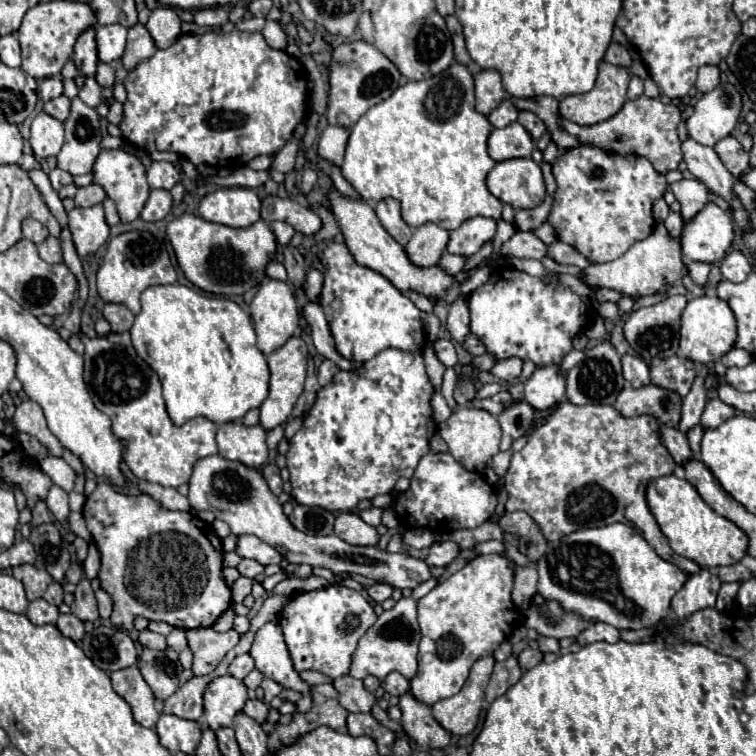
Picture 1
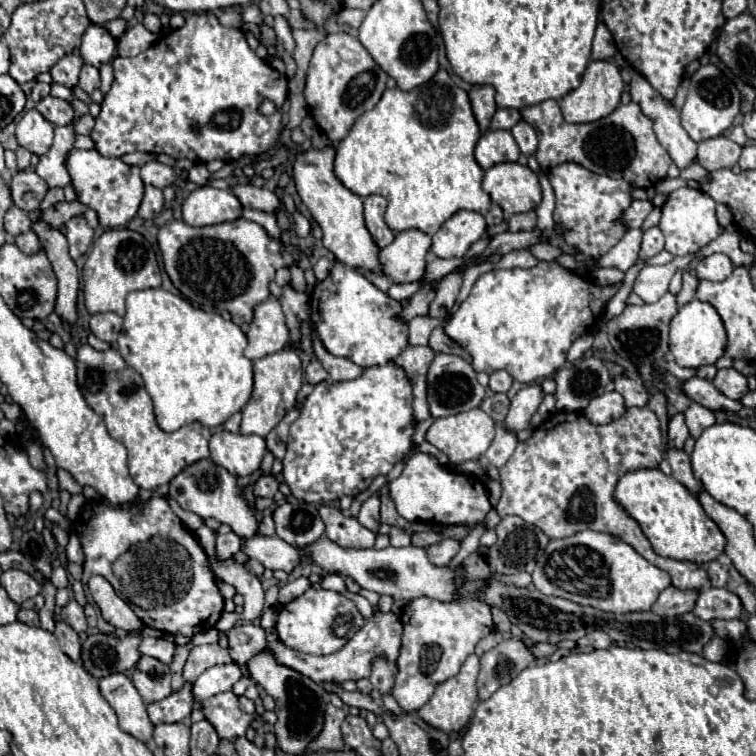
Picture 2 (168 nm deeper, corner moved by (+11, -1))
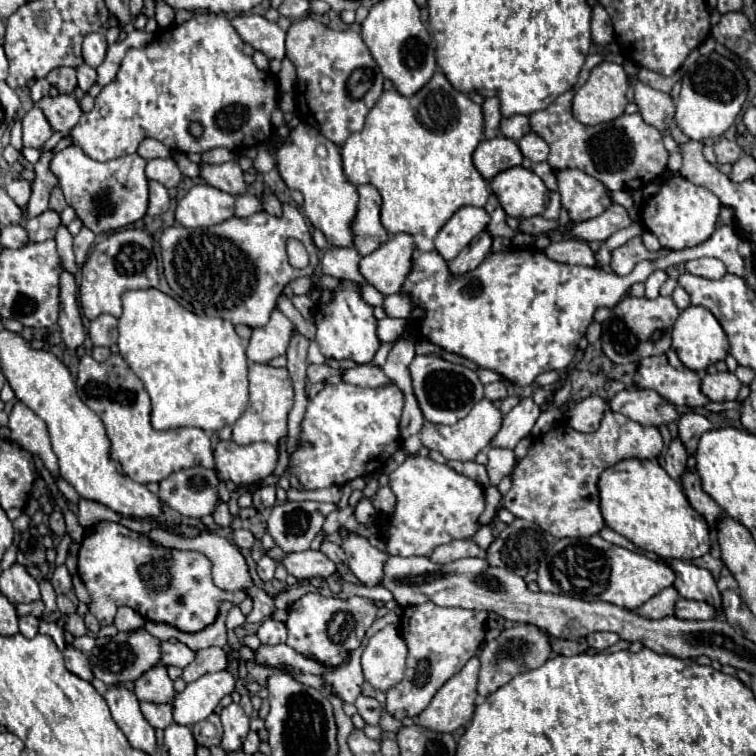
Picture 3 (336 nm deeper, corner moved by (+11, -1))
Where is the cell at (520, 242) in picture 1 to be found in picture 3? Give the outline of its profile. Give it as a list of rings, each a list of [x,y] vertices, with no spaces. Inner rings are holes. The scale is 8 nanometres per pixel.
[[[553,240],[543,252],[555,262],[595,266],[593,250],[589,248],[587,242],[581,242],[581,240],[561,240],[561,242]]]

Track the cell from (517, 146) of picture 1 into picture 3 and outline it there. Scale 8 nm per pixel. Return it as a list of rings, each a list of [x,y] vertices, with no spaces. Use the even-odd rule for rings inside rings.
[[[495,136],[491,140],[483,140],[475,154],[473,154],[473,162],[475,168],[481,172],[481,176],[485,180],[491,180],[495,174],[519,166],[523,160],[523,154],[517,146],[515,140],[505,138],[505,136]]]

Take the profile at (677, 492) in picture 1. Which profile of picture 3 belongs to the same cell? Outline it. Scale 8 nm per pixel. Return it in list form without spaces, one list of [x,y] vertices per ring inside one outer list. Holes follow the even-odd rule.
[[[623,460],[607,468],[599,478],[601,514],[607,528],[623,534],[635,546],[661,558],[693,560],[711,550],[707,520],[689,504],[679,482],[675,482],[657,460]]]

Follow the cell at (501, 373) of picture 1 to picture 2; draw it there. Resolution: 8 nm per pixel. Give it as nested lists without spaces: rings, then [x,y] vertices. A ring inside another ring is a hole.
[[[499,370],[499,372],[493,372],[491,374],[491,380],[489,380],[489,390],[491,392],[507,392],[513,384],[513,378],[509,372],[505,370]]]

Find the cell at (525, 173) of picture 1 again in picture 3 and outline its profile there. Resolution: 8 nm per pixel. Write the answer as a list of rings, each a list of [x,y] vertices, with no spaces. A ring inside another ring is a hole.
[[[523,166],[499,172],[489,180],[489,186],[507,216],[531,218],[543,214],[549,202],[549,190],[543,180]]]

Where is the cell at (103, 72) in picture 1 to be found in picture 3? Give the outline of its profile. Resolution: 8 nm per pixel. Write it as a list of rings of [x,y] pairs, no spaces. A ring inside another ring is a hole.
[[[81,64],[81,66],[77,68],[77,80],[79,80],[79,88],[81,88],[83,92],[87,92],[87,90],[95,84],[95,80],[97,80],[95,68],[91,68],[91,66],[87,66],[87,64]]]

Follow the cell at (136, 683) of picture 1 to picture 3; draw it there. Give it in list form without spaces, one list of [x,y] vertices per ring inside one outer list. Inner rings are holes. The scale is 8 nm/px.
[[[109,686],[103,694],[115,724],[123,730],[129,744],[147,754],[155,754],[155,728],[143,718],[137,696],[125,686]]]

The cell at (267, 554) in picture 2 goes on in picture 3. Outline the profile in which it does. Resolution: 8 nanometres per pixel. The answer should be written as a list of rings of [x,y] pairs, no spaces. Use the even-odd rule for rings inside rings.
[[[289,552],[279,562],[287,568],[287,572],[295,578],[307,580],[307,578],[329,578],[335,574],[335,564],[323,554],[323,552]]]

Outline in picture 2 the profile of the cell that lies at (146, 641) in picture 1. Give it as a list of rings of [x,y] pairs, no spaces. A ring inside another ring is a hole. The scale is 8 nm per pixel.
[[[143,638],[139,650],[141,650],[141,654],[153,656],[153,658],[161,660],[163,664],[171,664],[173,654],[175,654],[175,644],[167,642],[165,638]]]

